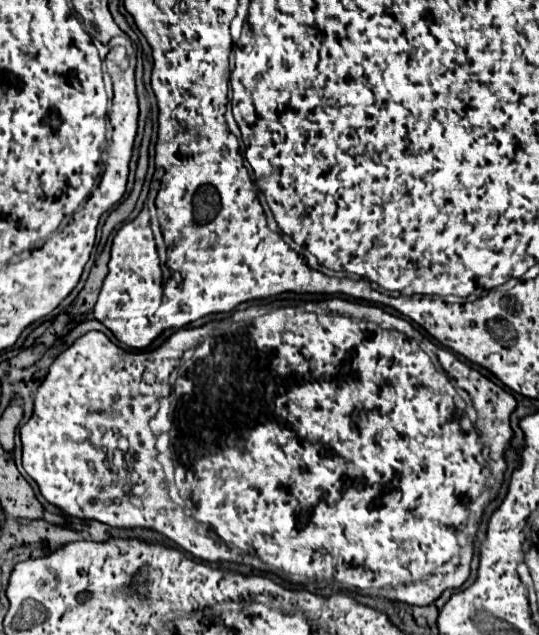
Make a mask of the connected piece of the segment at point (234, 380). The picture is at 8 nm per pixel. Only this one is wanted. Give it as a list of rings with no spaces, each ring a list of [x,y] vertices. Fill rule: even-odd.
[[[331,298],[331,300],[323,300],[323,302],[315,302],[315,304],[317,304],[315,306],[317,312],[305,312],[303,302],[279,302],[277,304],[279,308],[269,308],[261,314],[255,314],[255,312],[245,314],[245,316],[241,316],[241,320],[229,318],[227,322],[213,322],[213,324],[197,328],[197,330],[195,328],[179,330],[163,346],[159,346],[153,352],[151,350],[125,350],[125,348],[113,344],[103,332],[87,332],[85,336],[77,338],[71,348],[67,348],[65,352],[61,352],[55,358],[47,378],[43,380],[43,384],[37,390],[33,416],[21,428],[25,472],[37,482],[43,498],[47,502],[55,504],[63,514],[67,514],[71,518],[99,520],[99,522],[113,526],[113,528],[131,528],[131,526],[133,528],[137,528],[137,526],[139,528],[153,528],[153,530],[161,532],[163,536],[167,536],[169,540],[173,540],[181,550],[189,552],[191,556],[195,556],[199,560],[253,564],[253,566],[259,566],[263,572],[271,570],[275,576],[279,574],[277,578],[291,580],[295,586],[307,588],[307,590],[323,594],[323,596],[329,596],[333,592],[333,586],[339,584],[339,586],[355,588],[361,594],[383,596],[389,600],[401,600],[401,602],[415,604],[415,606],[427,606],[433,600],[437,600],[443,590],[461,588],[461,584],[467,580],[471,571],[470,564],[478,529],[478,526],[475,525],[479,525],[484,509],[494,498],[493,496],[485,497],[485,495],[477,498],[485,490],[485,480],[489,478],[487,466],[491,468],[492,475],[497,482],[495,496],[507,468],[504,453],[513,438],[513,430],[509,428],[509,414],[517,406],[513,394],[509,394],[507,390],[503,390],[495,382],[487,380],[477,370],[469,368],[465,362],[457,360],[449,350],[443,350],[443,348],[439,348],[441,352],[437,350],[437,358],[441,364],[441,372],[439,372],[435,368],[435,364],[431,362],[431,358],[419,348],[419,344],[415,340],[407,338],[403,332],[399,332],[395,328],[385,328],[385,322],[395,322],[395,316],[385,314],[381,308],[367,306],[361,302],[341,300],[341,298]],[[195,346],[197,346],[197,350],[195,350],[193,358],[187,360],[189,372],[185,372],[185,382],[177,384],[177,396],[173,402],[173,424],[175,424],[175,432],[177,432],[177,434],[173,434],[173,456],[175,456],[173,460],[177,464],[175,484],[179,486],[181,496],[191,498],[195,504],[193,516],[185,516],[183,508],[173,504],[173,500],[169,498],[169,492],[163,486],[165,474],[163,474],[161,464],[156,460],[155,438],[149,428],[149,420],[157,414],[159,400],[171,392],[171,384],[169,384],[171,372],[179,366],[185,350],[195,348]],[[277,378],[281,380],[283,388],[287,390],[285,398],[277,396],[277,386],[279,386]],[[455,386],[463,388],[471,396],[473,408],[477,412],[475,426],[477,426],[478,434],[473,430],[473,424],[469,422],[469,418],[465,416],[465,402],[457,396]],[[285,406],[289,410],[287,412],[289,418],[283,420],[281,410]],[[115,428],[119,428],[119,432],[117,432],[119,436],[125,436],[129,440],[129,450],[123,454],[127,476],[121,482],[125,486],[119,482],[117,470],[113,464]]]

